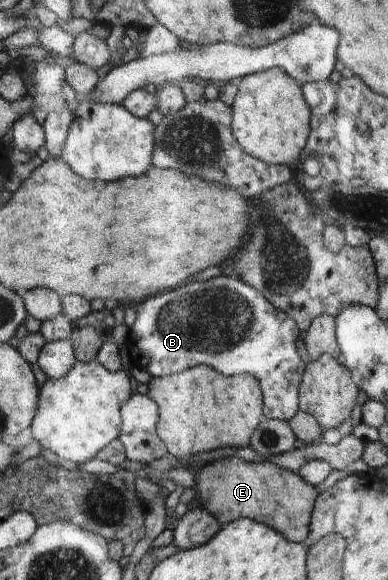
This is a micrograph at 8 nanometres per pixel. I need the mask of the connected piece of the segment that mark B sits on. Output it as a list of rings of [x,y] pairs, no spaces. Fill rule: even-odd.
[[[218,276],[206,282],[190,282],[182,288],[152,296],[152,300],[144,300],[125,344],[129,350],[131,368],[144,369],[152,377],[176,374],[196,364],[216,368],[216,372],[224,372],[224,376],[254,372],[259,384],[263,385],[264,416],[269,419],[290,420],[298,412],[298,386],[302,386],[300,380],[303,380],[302,372],[305,372],[304,364],[296,352],[296,338],[298,325],[288,313],[277,309],[267,297],[258,294],[252,286],[240,282],[238,278]]]

